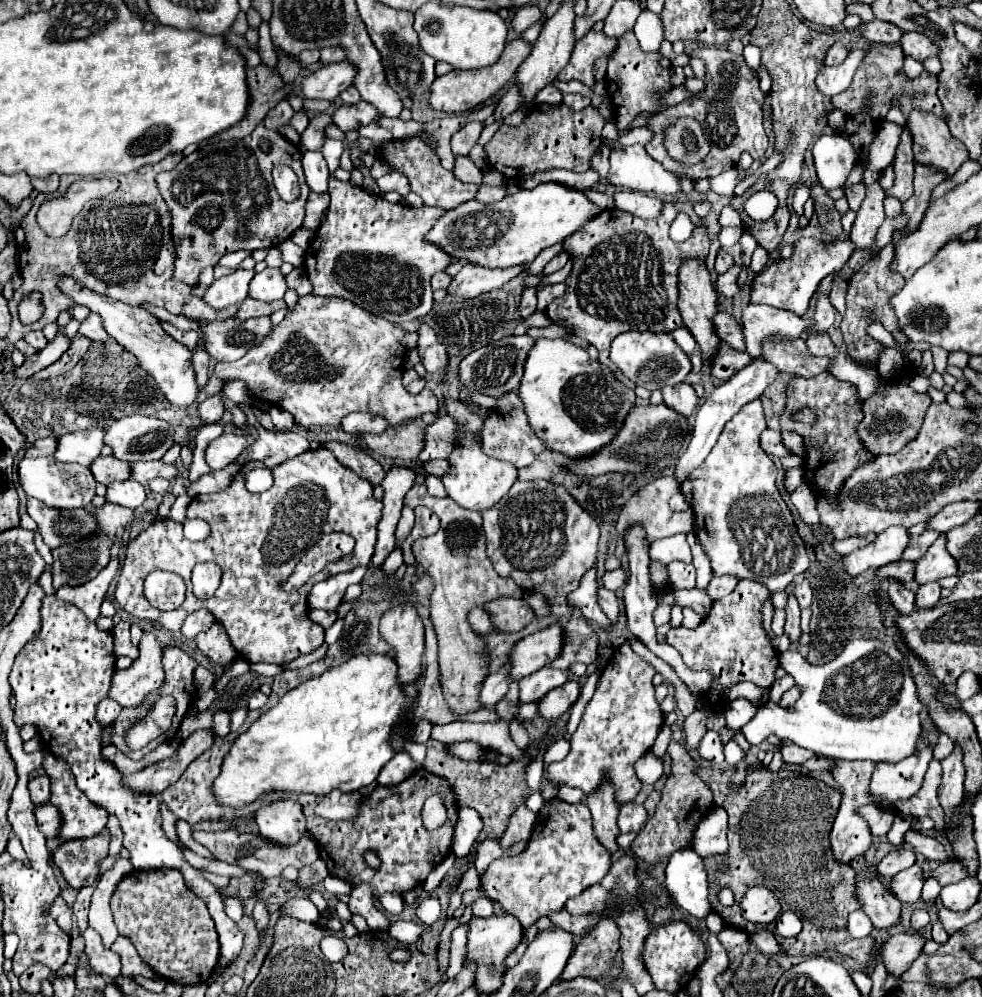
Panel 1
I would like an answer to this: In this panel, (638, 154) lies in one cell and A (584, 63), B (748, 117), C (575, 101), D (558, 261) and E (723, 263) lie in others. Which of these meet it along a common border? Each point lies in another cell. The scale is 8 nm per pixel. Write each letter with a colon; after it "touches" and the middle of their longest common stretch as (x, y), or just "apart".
A: apart
B: touches (657, 161)
C: apart
D: apart
E: apart

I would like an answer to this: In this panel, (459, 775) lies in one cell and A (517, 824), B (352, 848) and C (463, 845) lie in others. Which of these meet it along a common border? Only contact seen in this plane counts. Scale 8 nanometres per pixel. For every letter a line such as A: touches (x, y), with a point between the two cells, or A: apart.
A: touches (510, 817)
B: touches (446, 780)
C: touches (479, 815)

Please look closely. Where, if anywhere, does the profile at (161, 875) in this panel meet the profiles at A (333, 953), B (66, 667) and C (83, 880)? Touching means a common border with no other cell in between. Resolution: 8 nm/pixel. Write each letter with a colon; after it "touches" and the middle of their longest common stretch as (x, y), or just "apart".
A: apart
B: touches (193, 893)
C: apart

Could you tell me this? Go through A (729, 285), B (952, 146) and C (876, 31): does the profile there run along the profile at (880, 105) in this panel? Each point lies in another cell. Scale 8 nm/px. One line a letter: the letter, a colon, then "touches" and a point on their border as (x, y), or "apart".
A: apart
B: touches (927, 112)
C: touches (880, 43)

